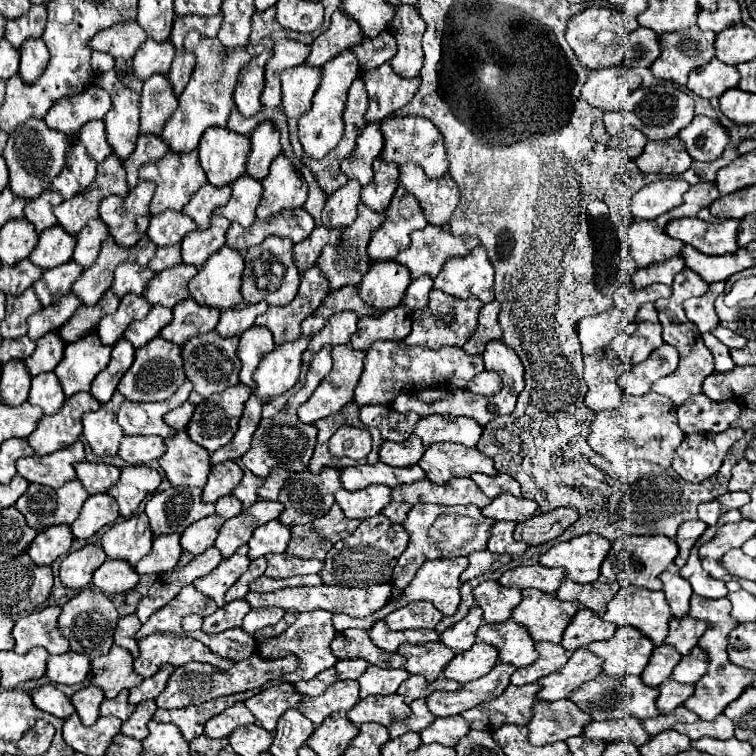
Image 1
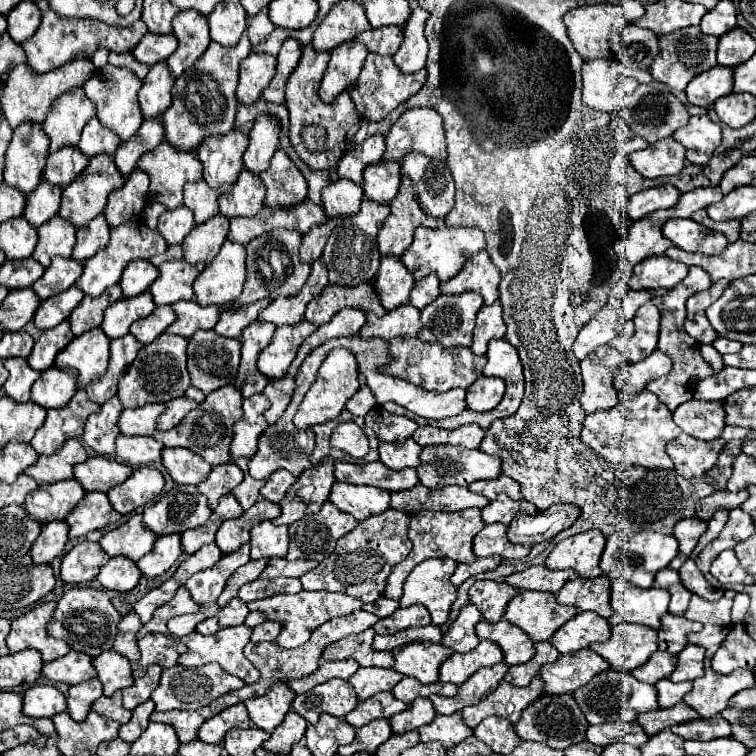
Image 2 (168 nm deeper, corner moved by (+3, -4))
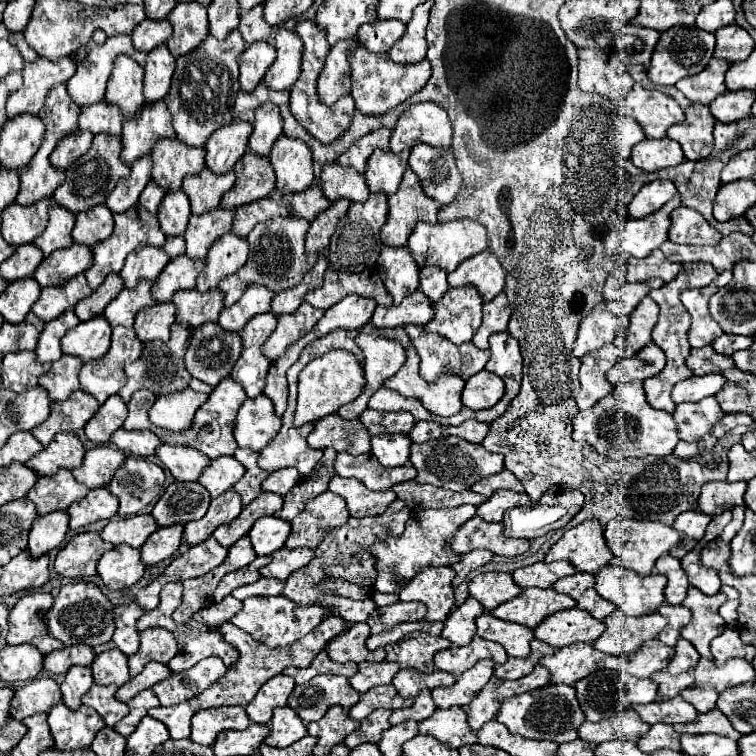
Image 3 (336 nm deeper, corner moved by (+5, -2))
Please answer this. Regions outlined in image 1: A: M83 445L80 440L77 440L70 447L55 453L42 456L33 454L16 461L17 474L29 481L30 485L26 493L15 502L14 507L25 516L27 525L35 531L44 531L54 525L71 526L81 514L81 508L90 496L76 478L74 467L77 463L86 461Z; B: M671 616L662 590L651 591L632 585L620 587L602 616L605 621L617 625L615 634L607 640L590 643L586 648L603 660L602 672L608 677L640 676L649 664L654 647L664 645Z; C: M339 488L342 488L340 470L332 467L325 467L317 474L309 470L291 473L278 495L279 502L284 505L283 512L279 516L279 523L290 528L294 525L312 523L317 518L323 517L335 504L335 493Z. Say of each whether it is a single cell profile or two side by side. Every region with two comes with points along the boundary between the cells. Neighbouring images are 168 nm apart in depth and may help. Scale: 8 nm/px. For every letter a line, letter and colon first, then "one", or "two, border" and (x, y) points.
A: two, border (76, 478), (67, 480), (55, 487), (37, 482), (30, 483)
B: two, border (617, 627), (622, 625), (633, 626), (646, 636), (654, 646)
C: one

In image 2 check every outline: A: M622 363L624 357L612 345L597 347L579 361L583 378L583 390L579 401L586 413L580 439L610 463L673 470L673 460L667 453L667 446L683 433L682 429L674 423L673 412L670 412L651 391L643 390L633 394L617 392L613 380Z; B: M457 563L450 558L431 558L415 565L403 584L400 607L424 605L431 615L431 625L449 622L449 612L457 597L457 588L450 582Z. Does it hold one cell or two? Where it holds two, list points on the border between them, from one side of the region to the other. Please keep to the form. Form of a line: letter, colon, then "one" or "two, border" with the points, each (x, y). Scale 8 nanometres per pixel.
A: two, border (617, 392), (617, 401), (611, 407), (586, 414)
B: one

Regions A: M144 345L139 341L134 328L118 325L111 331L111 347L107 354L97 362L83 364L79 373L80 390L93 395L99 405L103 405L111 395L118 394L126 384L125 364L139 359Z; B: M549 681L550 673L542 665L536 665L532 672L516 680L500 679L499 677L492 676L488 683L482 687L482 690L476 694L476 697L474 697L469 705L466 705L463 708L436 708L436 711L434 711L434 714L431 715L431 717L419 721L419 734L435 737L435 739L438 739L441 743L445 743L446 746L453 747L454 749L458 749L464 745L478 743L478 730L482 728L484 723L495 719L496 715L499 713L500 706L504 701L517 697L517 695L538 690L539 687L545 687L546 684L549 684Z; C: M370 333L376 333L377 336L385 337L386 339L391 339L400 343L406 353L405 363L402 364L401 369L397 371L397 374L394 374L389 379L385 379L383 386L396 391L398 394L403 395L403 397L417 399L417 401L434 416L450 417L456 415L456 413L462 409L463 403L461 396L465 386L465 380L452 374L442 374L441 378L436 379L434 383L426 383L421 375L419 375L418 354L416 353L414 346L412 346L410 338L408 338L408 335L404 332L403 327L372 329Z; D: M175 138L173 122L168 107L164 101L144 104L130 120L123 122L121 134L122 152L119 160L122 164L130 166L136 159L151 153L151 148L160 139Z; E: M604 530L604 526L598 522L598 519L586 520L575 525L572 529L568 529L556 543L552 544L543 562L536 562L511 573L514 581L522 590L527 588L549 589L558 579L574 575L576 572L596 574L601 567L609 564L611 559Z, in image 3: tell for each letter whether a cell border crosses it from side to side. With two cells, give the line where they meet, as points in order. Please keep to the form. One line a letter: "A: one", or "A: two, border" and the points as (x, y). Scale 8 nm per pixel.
A: one
B: two, border (463, 708), (467, 724), (476, 732)
C: one
D: one
E: two, border (543, 562), (554, 562), (564, 559), (577, 571)

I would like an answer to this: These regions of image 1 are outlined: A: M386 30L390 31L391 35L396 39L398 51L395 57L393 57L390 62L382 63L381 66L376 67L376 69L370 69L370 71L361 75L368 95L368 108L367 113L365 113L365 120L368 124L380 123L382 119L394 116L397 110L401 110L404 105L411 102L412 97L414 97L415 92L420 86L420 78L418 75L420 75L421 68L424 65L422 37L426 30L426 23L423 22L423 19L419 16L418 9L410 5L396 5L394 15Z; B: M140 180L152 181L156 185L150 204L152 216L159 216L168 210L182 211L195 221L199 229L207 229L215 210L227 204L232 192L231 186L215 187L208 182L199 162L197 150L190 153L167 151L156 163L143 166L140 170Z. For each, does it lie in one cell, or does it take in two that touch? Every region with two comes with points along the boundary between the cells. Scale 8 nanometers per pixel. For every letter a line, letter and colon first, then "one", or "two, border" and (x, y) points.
A: two, border (390, 62), (392, 70), (400, 76), (405, 78), (417, 76)
B: two, border (208, 182), (205, 182), (190, 197), (182, 210)

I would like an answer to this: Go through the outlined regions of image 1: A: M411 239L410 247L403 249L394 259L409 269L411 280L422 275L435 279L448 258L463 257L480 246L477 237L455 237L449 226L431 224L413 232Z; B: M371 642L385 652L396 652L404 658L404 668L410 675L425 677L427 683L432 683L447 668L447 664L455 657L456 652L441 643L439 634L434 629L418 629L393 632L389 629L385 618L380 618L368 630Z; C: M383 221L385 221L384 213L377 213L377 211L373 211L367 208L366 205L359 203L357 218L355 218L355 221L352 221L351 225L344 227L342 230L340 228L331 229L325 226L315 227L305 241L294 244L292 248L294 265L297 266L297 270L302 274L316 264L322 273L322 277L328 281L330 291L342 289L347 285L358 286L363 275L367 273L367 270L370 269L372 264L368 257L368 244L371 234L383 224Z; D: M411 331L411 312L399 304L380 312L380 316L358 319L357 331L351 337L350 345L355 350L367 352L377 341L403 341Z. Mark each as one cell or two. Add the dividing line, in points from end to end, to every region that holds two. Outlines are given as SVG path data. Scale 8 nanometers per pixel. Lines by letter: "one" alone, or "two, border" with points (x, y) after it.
A: one
B: two, border (440, 640), (427, 641), (423, 644), (404, 643), (396, 651)
C: two, border (342, 230), (340, 237), (322, 250), (316, 259), (316, 263)
D: one

